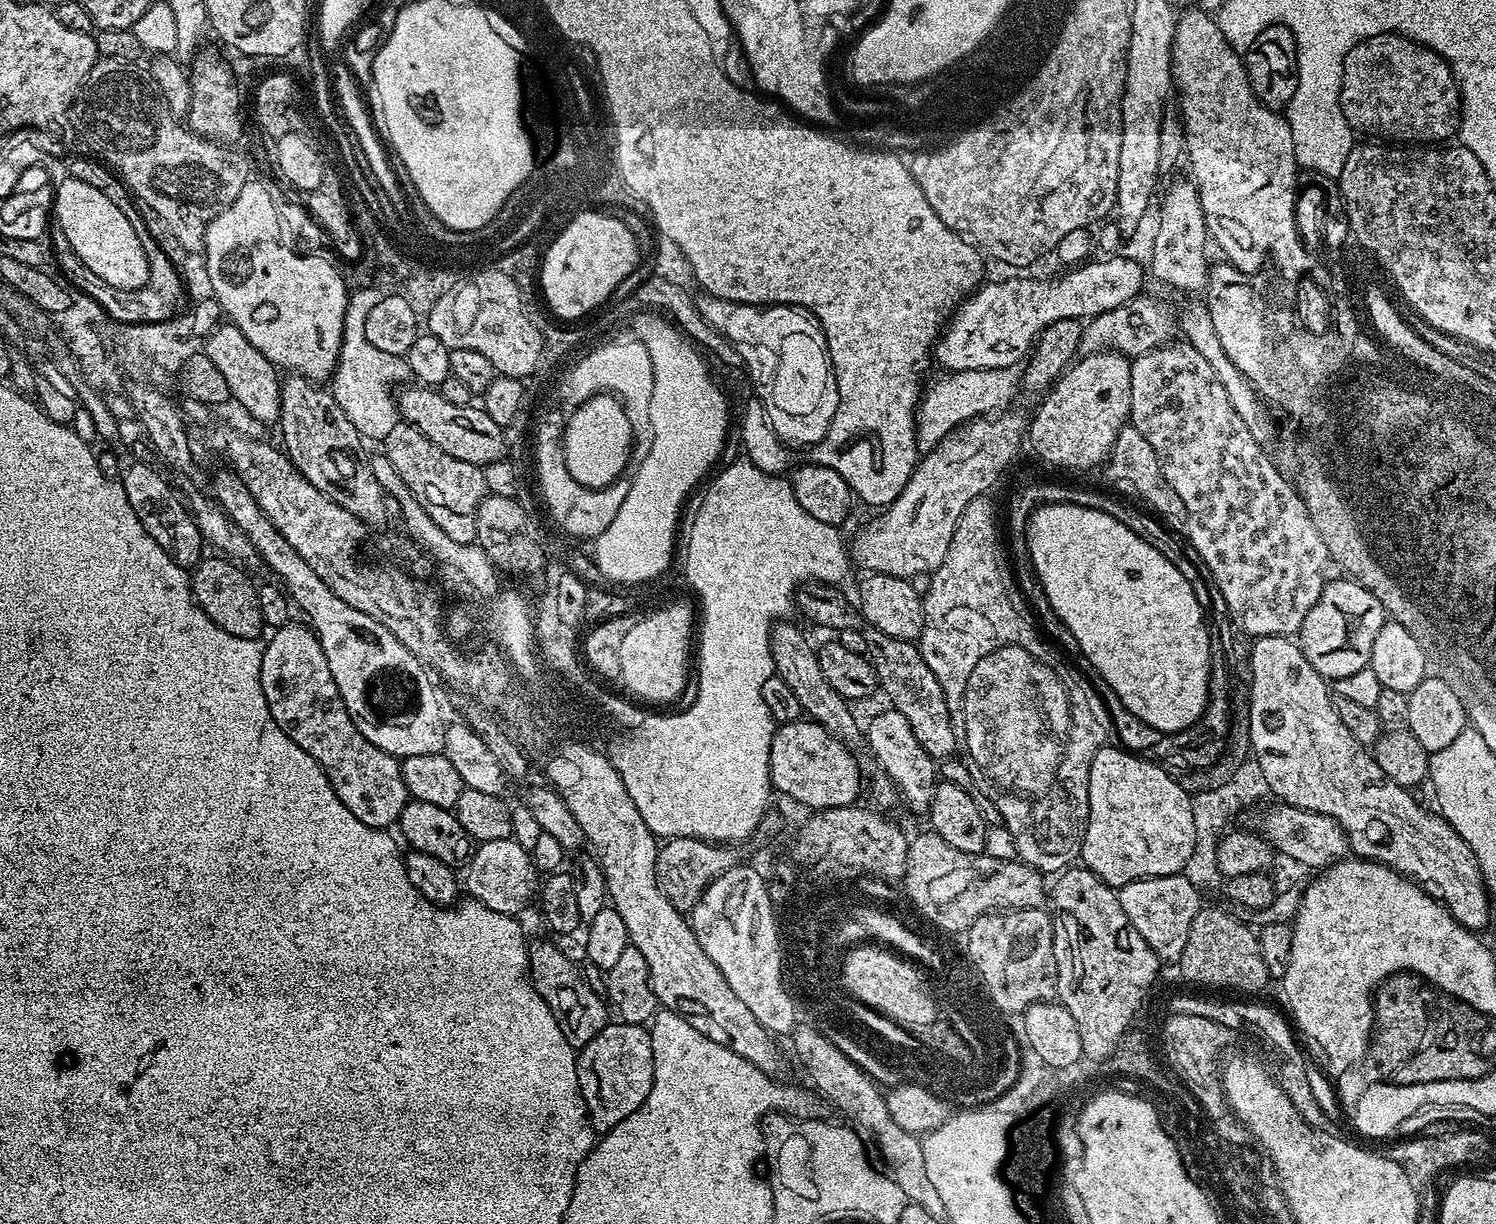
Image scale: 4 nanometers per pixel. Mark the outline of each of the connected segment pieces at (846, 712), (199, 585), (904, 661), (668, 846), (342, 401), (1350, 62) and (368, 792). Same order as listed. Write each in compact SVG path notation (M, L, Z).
M776 622L771 625L768 645L772 651L772 666L775 675L782 678L782 682L786 682L786 686L790 686L790 690L794 690L794 698L798 698L801 713L805 717L811 718L816 723L822 725L827 732L834 738L838 738L843 744L848 745L849 749L856 750L859 744L863 745L866 740L866 732L856 721L856 716L851 712L849 701L838 694L838 690L834 690L834 686L830 686L830 682L826 682L826 674L822 674L822 666L816 657L817 649L812 648L812 644L795 628L792 624L780 624L784 622Z
M212 554L212 557L209 555L204 558L190 576L192 597L195 598L197 606L222 630L226 630L238 638L260 640L262 636L260 631L265 631L266 625L262 614L262 606L259 604L259 591L257 585L252 585L251 578L240 568L243 567L239 563L233 562L220 554Z
M869 624L865 625L861 632L866 641L869 663L876 672L877 683L881 691L884 690L888 696L893 711L905 715L914 731L914 738L918 739L919 745L926 750L928 756L934 760L953 757L956 744L958 748L954 716L945 700L941 683L922 658L919 647L913 641L893 638Z
M671 837L657 851L656 880L671 904L680 912L687 913L700 900L709 884L722 873L739 867L739 857L740 853L735 846L719 845L699 837Z
M352 348L352 356L356 356L356 364L344 364L344 368L364 368L364 372L345 372L344 368L336 365L330 380L330 393L362 437L369 441L383 441L384 436L390 434L390 430L394 430L398 423L398 400L394 394L392 397L392 387L403 376L409 375L408 365L401 357L382 354L382 350L372 352L372 348L368 348L368 352Z
M1383 32L1358 42L1346 54L1344 73L1340 79L1340 115L1357 133L1381 132L1396 140L1420 140L1421 145L1448 142L1452 131L1462 124L1462 88L1454 75L1452 65L1423 43Z
M289 622L275 629L268 644L266 640L263 645L260 681L266 706L283 732L322 766L342 806L358 822L366 822L371 828L391 829L410 801L401 761L374 746L354 726L346 702L338 694L334 674L330 674L330 662L326 662L320 639L307 623L299 623Z

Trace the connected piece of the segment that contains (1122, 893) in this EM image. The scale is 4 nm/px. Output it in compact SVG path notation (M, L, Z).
M1182 874L1174 875L1174 900L1172 900L1172 876L1155 876L1146 878L1146 882L1134 881L1134 886L1122 886L1118 890L1122 910L1126 910L1126 918L1142 934L1146 946L1154 950L1154 954L1162 962L1179 961L1182 950L1186 950L1186 937L1190 935L1190 922L1199 914L1202 907L1201 889L1190 890L1186 882L1182 882Z

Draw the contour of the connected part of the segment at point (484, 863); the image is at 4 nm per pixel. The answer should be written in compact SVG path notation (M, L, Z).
M514 838L486 842L473 851L466 864L468 870L467 895L473 900L481 900L490 910L509 914L520 914L528 904L528 899L538 892L538 873L532 862L529 849L524 848Z

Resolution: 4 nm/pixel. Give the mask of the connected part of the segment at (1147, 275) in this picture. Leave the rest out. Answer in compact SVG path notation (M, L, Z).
M1216 250L1209 251L1203 256L1204 274L1203 281L1199 287L1187 287L1184 284L1176 283L1174 280L1168 280L1168 277L1160 276L1153 265L1149 265L1142 274L1140 284L1137 285L1136 292L1128 296L1128 301L1124 306L1132 308L1136 302L1148 302L1156 310L1164 314L1164 338L1154 342L1152 346L1144 348L1141 355L1155 355L1158 352L1167 351L1169 348L1189 348L1189 351L1196 352L1197 356L1205 358L1206 354L1214 356L1214 350L1223 350L1224 358L1228 358L1224 342L1218 340L1218 330L1212 314L1211 294L1226 294L1230 290L1230 284L1220 280L1222 268L1226 266L1224 253Z

